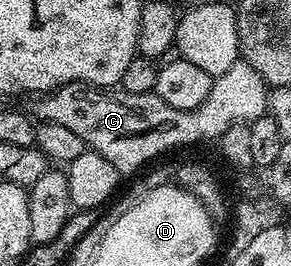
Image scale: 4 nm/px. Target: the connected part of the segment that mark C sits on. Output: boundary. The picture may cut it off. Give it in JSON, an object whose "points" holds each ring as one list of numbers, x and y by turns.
{"points":[[243,59,234,63,226,75,215,78,210,87,210,95,193,109,175,109,170,107,161,97,156,96,155,92,148,93,128,93,121,92,121,97,107,97,103,88,95,85,86,85,82,81,75,81,69,85,63,85,52,90,51,93,41,93,33,96,32,101,26,106,27,112,31,114,37,122,49,121,50,123,59,123,62,127,74,131,78,139,82,139,85,146,91,152,102,155,114,163,114,167,122,175,128,173,139,174,147,161,152,161,155,157,160,157,163,153,168,153,171,149,176,149,179,145,196,145,199,141,215,142,221,137,231,125,241,123,251,123,265,116,268,111,269,85,250,67,250,63]]}

